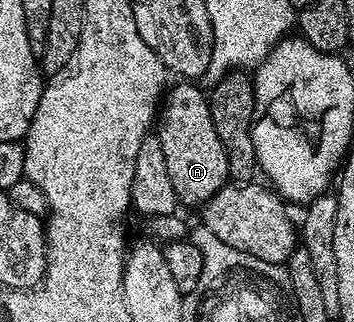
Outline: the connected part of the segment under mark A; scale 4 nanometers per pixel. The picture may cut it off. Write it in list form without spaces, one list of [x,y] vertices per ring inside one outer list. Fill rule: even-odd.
[[[182,80],[179,86],[171,85],[164,101],[160,106],[160,125],[157,127],[156,136],[164,148],[164,160],[168,164],[168,176],[172,179],[172,188],[176,188],[176,196],[183,207],[201,207],[212,197],[220,187],[227,185],[230,173],[228,160],[224,152],[224,144],[220,144],[220,136],[216,136],[216,124],[212,124],[212,112],[207,95],[190,80]]]

